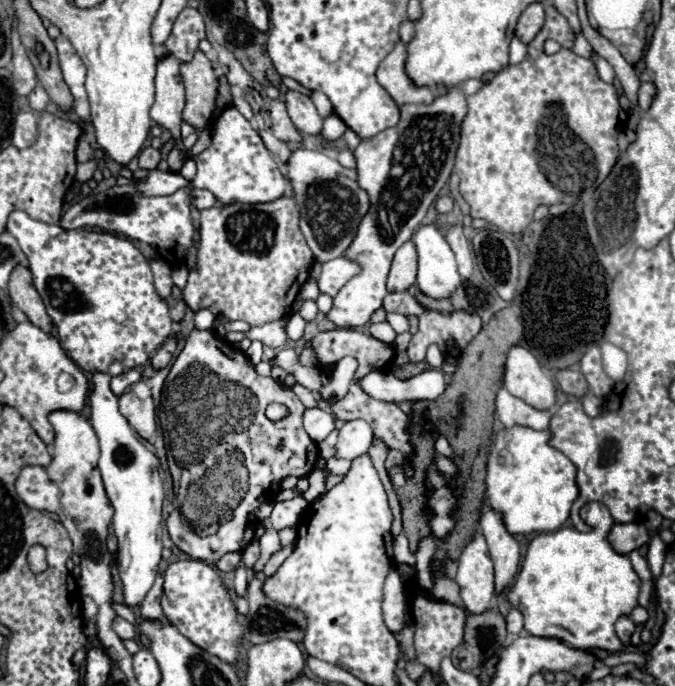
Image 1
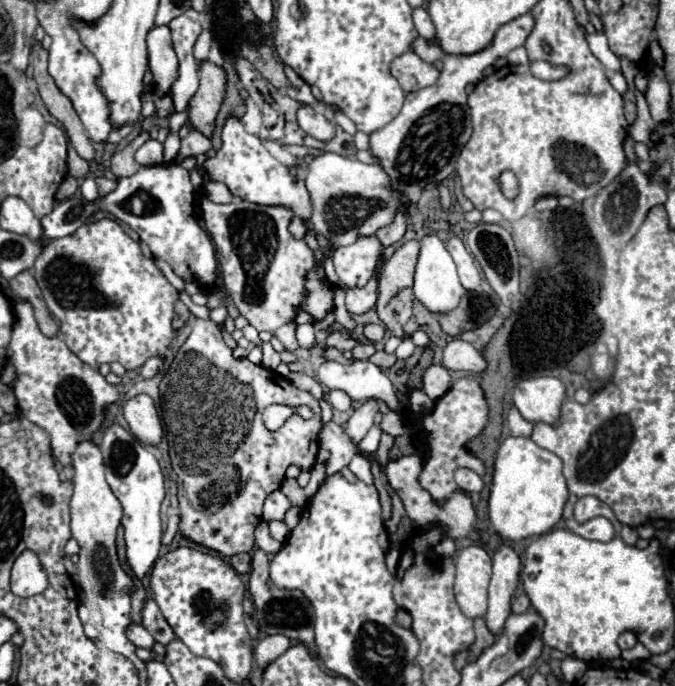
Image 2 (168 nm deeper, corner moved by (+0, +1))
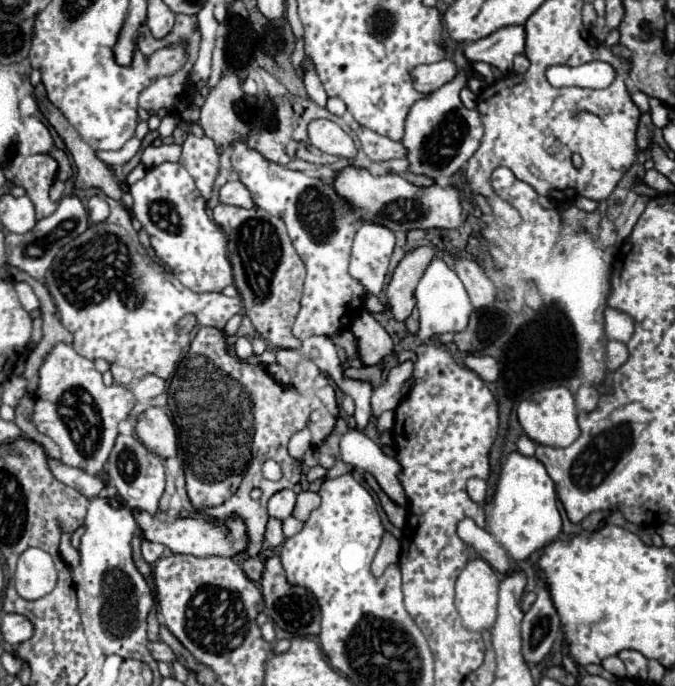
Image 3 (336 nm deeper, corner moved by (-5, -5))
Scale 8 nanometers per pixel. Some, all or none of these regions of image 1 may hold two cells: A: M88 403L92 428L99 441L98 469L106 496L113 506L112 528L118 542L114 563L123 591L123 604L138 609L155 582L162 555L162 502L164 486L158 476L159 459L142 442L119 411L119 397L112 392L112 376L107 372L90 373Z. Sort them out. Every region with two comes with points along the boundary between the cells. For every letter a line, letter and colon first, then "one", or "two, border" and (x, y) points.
A: one

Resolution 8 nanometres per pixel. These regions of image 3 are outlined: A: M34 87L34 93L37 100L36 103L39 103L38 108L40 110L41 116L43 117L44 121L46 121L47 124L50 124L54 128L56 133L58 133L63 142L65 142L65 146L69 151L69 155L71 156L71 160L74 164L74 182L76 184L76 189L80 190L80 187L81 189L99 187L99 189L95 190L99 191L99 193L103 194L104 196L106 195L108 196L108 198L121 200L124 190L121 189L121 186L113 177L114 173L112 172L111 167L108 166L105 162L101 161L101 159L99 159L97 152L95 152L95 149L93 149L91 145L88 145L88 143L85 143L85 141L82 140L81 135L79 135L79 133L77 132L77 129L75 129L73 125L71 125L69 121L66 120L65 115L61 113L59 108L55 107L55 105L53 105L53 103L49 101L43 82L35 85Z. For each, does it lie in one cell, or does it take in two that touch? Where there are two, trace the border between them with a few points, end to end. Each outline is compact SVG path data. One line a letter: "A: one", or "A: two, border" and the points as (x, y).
A: one

